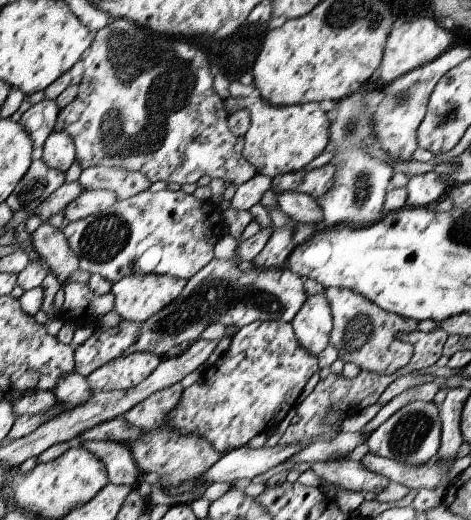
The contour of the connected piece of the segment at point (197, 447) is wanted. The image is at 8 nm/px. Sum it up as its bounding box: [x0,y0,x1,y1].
[122,382,222,498]

